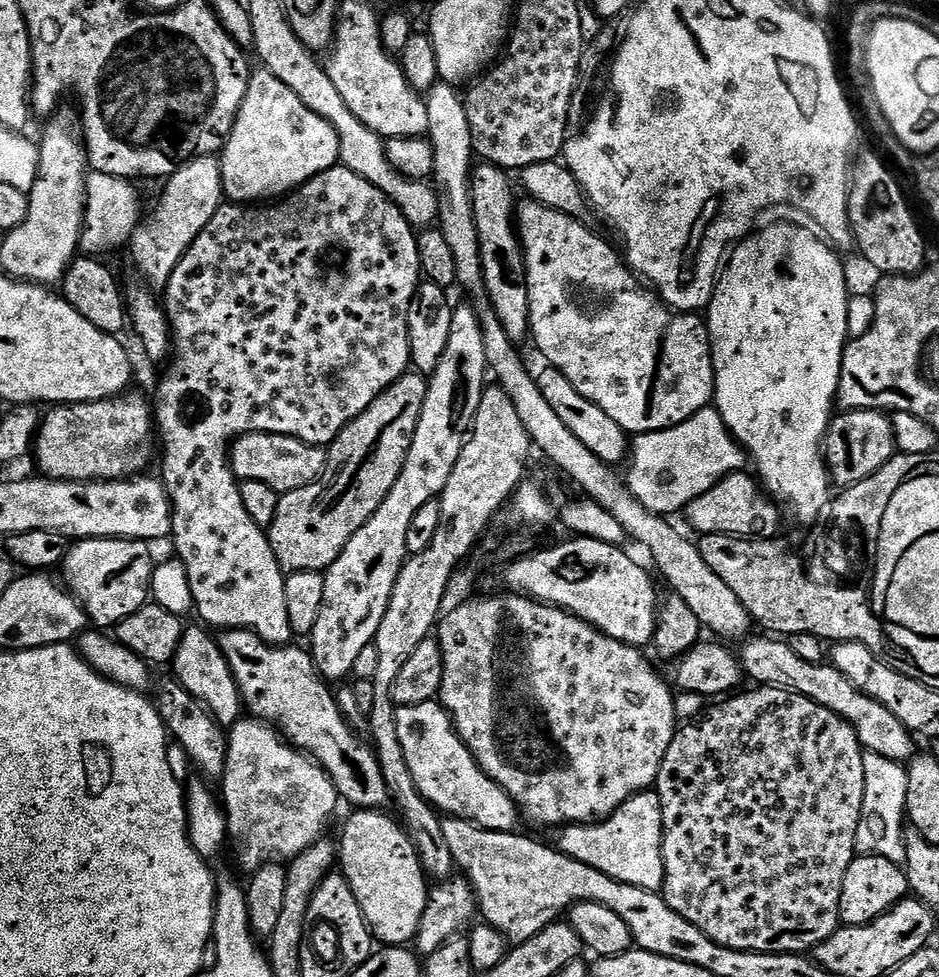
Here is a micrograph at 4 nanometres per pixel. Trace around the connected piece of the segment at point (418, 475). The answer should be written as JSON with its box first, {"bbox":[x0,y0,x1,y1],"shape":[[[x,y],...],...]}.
{"bbox":[310,307,488,681],"shape":[[[457,307],[450,322],[450,342],[446,342],[446,350],[442,350],[442,362],[428,377],[426,402],[422,402],[422,414],[418,418],[418,426],[414,430],[414,438],[410,442],[410,450],[406,454],[406,462],[398,474],[398,482],[386,494],[382,506],[368,521],[346,542],[342,554],[324,573],[324,589],[322,590],[322,611],[318,613],[318,622],[314,622],[314,630],[310,637],[310,655],[316,663],[316,671],[325,681],[349,679],[354,670],[354,661],[358,659],[366,646],[374,643],[378,634],[378,626],[382,626],[382,618],[386,618],[386,606],[390,606],[390,598],[394,594],[394,582],[398,582],[398,574],[404,568],[404,561],[409,559],[406,546],[406,534],[414,514],[426,506],[426,502],[437,499],[446,486],[447,479],[454,470],[455,463],[462,454],[469,428],[473,424],[479,403],[482,402],[486,389],[484,376],[488,372],[486,362],[486,342],[482,338],[480,318],[475,307]]]}

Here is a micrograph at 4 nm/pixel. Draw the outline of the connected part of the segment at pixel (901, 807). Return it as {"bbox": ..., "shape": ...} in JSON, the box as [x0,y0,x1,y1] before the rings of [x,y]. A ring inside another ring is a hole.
{"bbox":[856,751,907,865],"shape":[[[865,751],[866,794],[862,802],[862,814],[858,822],[856,846],[861,853],[881,856],[890,862],[903,865],[906,858],[906,782],[907,767],[899,760],[882,758],[882,754]]]}

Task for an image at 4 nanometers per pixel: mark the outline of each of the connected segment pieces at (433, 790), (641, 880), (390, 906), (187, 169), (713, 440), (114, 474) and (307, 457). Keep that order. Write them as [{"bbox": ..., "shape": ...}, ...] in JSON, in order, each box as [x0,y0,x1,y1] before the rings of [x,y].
[{"bbox":[396,700,522,832],"shape":[[[431,700],[418,706],[396,709],[398,742],[406,754],[406,766],[414,774],[414,782],[428,803],[445,817],[457,816],[480,828],[495,832],[515,832],[522,817],[516,804],[480,769],[474,754],[462,742],[452,726],[452,719],[443,704]]]},{"bbox":[554,790,664,892],"shape":[[[654,790],[631,796],[607,820],[569,824],[559,829],[557,836],[560,837],[554,844],[562,854],[586,862],[586,866],[594,866],[594,870],[602,870],[602,874],[618,882],[651,892],[660,892],[664,887],[662,802]]]},{"bbox":[338,810,430,946],"shape":[[[356,810],[351,814],[353,816],[345,822],[344,833],[340,840],[338,839],[339,871],[350,886],[373,937],[384,946],[411,945],[420,929],[430,891],[430,884],[420,865],[416,847],[395,815],[387,816],[389,813],[384,810]]]},{"bbox":[130,156,226,290],"shape":[[[199,156],[186,166],[182,166],[173,176],[167,177],[164,193],[152,212],[152,217],[145,219],[132,235],[130,249],[132,260],[140,267],[145,276],[147,287],[152,290],[167,288],[178,262],[190,250],[194,238],[214,218],[226,197],[222,186],[222,170],[216,156]]]},{"bbox":[626,406,746,518],"shape":[[[709,406],[698,410],[686,422],[670,426],[661,432],[641,432],[631,441],[630,459],[627,461],[626,485],[632,497],[656,516],[672,518],[675,512],[683,513],[694,498],[706,494],[719,480],[741,471],[746,464],[746,453],[740,443],[732,437],[726,422],[720,417],[715,407]]]},{"bbox":[34,394,154,482],"shape":[[[121,394],[111,396],[108,400],[99,400],[98,402],[86,402],[85,404],[62,404],[51,409],[52,412],[43,417],[40,422],[40,431],[36,434],[34,445],[34,457],[36,464],[40,467],[39,475],[49,480],[77,480],[79,482],[91,482],[94,480],[131,480],[149,470],[148,463],[152,460],[152,434],[154,438],[154,408],[151,403],[148,404],[140,396],[128,396]]]},{"bbox":[230,432,328,493],"shape":[[[251,432],[235,441],[230,448],[232,473],[237,481],[266,482],[278,493],[302,490],[315,484],[328,461],[327,451],[321,445],[307,444],[293,436],[279,436],[269,432]]]}]

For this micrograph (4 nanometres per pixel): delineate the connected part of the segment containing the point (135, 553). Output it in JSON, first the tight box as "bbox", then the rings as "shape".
{"bbox":[62,538,154,630],"shape":[[[94,538],[93,540],[77,540],[69,547],[64,556],[62,565],[62,583],[75,600],[84,607],[89,621],[97,629],[112,630],[121,624],[134,610],[138,610],[143,604],[149,603],[151,590],[151,578],[154,567],[152,552],[147,543],[142,540],[115,540],[114,538]]]}

